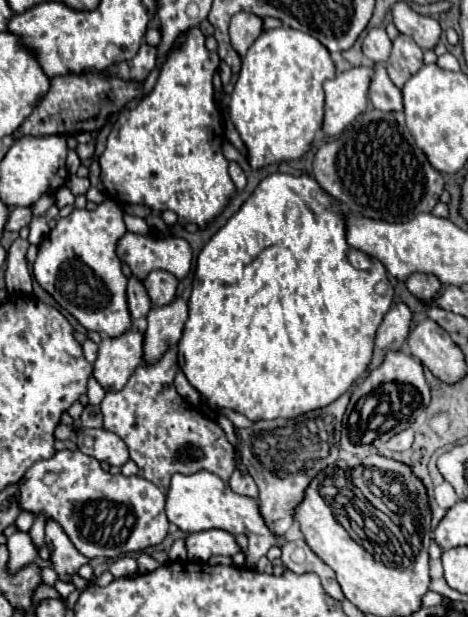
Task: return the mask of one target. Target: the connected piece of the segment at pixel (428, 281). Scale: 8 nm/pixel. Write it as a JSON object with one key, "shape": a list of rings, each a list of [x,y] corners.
{"shape":[[[414,272],[408,280],[406,280],[406,286],[408,290],[420,298],[420,300],[428,300],[432,298],[434,294],[440,292],[442,284],[438,278],[434,278],[434,274],[422,274],[422,272]]]}

